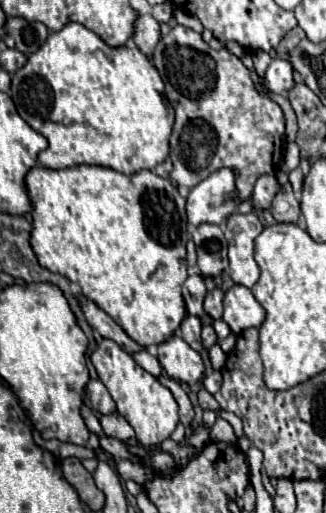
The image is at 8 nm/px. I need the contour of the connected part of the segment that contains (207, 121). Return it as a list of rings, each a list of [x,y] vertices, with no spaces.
[[[180,24],[174,26],[174,28],[158,42],[158,46],[156,46],[156,50],[154,50],[154,56],[152,56],[152,62],[154,62],[154,66],[156,66],[156,70],[160,72],[160,78],[162,78],[162,82],[164,82],[166,98],[168,98],[168,102],[172,104],[172,108],[174,108],[174,112],[176,112],[176,122],[174,122],[172,136],[170,136],[170,158],[172,158],[172,164],[174,164],[174,170],[170,172],[172,180],[176,180],[178,186],[194,188],[200,180],[204,180],[204,178],[206,178],[208,174],[212,174],[214,170],[218,170],[218,168],[222,168],[222,166],[228,166],[228,168],[234,168],[234,170],[240,172],[240,176],[238,176],[238,194],[240,194],[242,198],[248,198],[248,196],[252,194],[252,188],[254,188],[256,180],[258,180],[260,176],[264,176],[264,174],[274,174],[274,172],[278,170],[280,162],[282,162],[282,136],[284,136],[284,112],[282,112],[282,108],[280,108],[276,102],[272,102],[270,98],[262,96],[262,94],[256,90],[256,86],[254,86],[254,82],[252,82],[252,76],[250,76],[250,70],[242,64],[240,58],[236,58],[236,56],[230,54],[228,50],[214,50],[214,48],[210,48],[210,46],[202,40],[202,36],[200,36],[198,32],[194,32],[194,30],[186,28],[186,26],[180,26]]]

